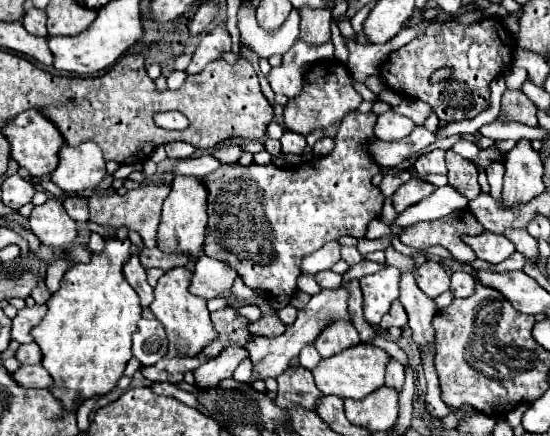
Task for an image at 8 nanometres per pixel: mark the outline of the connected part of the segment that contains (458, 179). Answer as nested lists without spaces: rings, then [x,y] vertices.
[[[448,150],[446,166],[448,166],[448,186],[452,186],[460,194],[464,194],[468,200],[474,200],[474,196],[480,194],[478,170],[474,168],[474,164],[470,164],[470,160]]]

